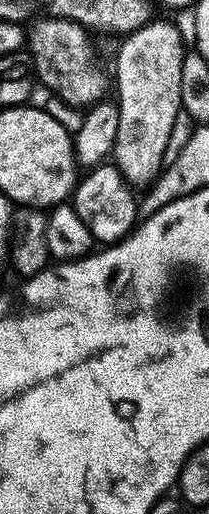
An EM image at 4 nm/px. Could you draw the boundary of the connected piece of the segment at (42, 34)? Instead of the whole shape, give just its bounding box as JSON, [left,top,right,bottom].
[25,16,111,107]

